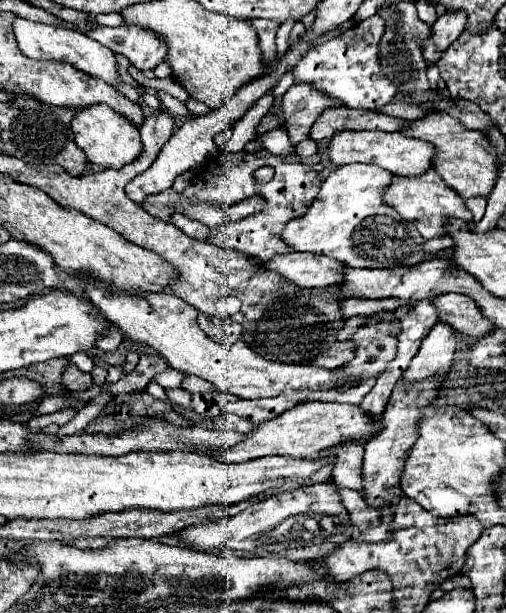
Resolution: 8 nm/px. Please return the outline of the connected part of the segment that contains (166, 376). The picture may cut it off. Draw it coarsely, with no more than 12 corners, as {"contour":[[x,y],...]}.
{"contour":[[168,368],[152,381],[164,389],[180,388],[187,374]]}

